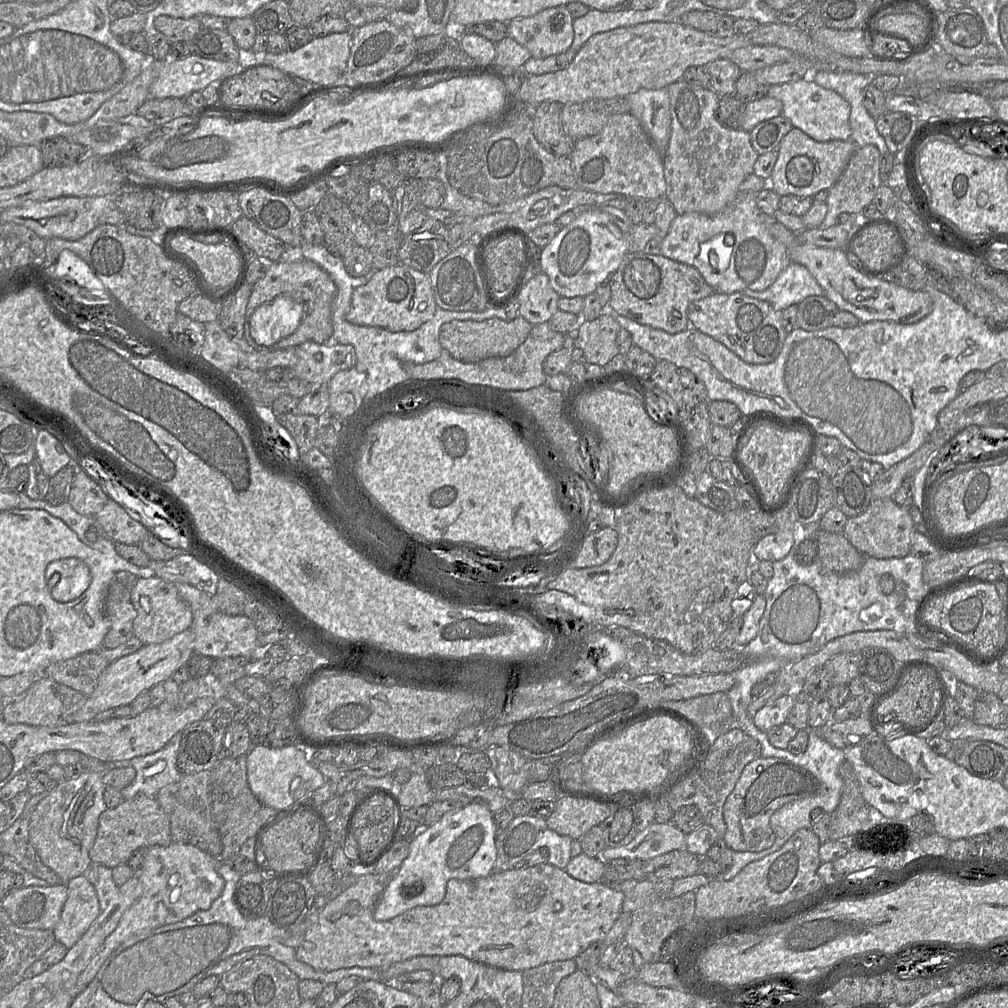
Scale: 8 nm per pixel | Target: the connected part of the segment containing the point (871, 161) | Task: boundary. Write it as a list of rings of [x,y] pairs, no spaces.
[[[873,145],[859,146],[851,156],[847,167],[838,181],[828,189],[826,200],[828,210],[819,229],[827,229],[836,225],[836,219],[841,213],[860,214],[860,212],[872,203],[879,187],[882,185],[880,177],[881,156],[879,149]]]

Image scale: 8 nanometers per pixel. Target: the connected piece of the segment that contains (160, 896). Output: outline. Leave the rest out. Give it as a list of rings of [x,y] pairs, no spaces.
[[[172,842],[168,846],[152,846],[138,875],[142,895],[123,914],[115,930],[106,938],[76,982],[76,995],[94,979],[108,957],[131,935],[182,921],[198,911],[208,910],[221,895],[225,881],[217,871],[219,859],[193,845]]]

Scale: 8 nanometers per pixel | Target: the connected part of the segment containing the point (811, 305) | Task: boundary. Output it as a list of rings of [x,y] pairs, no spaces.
[[[809,296],[797,306],[797,328],[802,328],[806,331],[816,331],[832,326],[833,315],[838,311],[835,303],[825,296]]]

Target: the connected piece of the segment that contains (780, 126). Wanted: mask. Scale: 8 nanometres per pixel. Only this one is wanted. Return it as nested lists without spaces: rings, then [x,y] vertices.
[[[783,115],[765,120],[757,124],[750,132],[751,144],[758,155],[777,150],[782,138],[793,128],[791,121]]]

